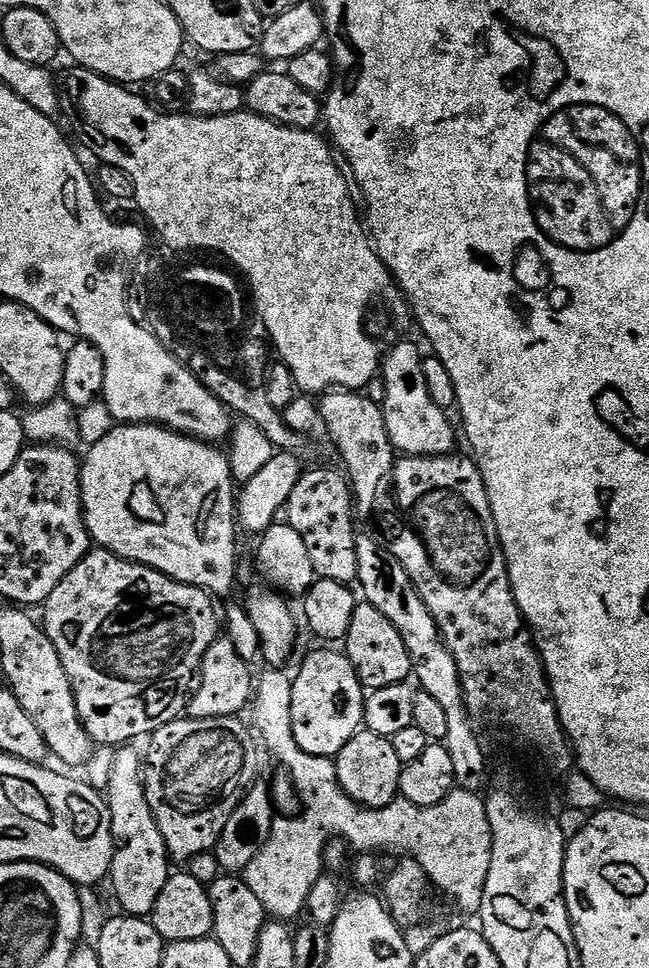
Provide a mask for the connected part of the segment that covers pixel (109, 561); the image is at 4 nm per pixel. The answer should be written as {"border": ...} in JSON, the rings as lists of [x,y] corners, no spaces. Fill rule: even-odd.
{"border":[[[99,546],[88,551],[82,558],[82,562],[78,562],[78,566],[74,566],[74,570],[70,570],[70,574],[66,574],[66,578],[62,578],[58,586],[54,586],[54,594],[50,594],[50,598],[42,605],[42,611],[44,611],[42,627],[47,632],[50,642],[54,642],[54,650],[58,650],[58,658],[62,658],[62,666],[72,683],[72,693],[76,696],[76,709],[80,715],[80,721],[90,734],[93,745],[124,746],[129,742],[136,742],[132,740],[138,739],[139,736],[151,737],[152,733],[157,732],[162,726],[181,719],[185,715],[188,702],[192,699],[193,691],[200,679],[200,663],[206,658],[206,650],[210,650],[210,646],[222,632],[222,616],[219,611],[216,613],[215,603],[217,604],[217,601],[203,588],[195,588],[189,584],[171,580],[169,576],[158,570],[147,568],[144,564],[136,564],[132,560],[123,560],[107,548]]]}

